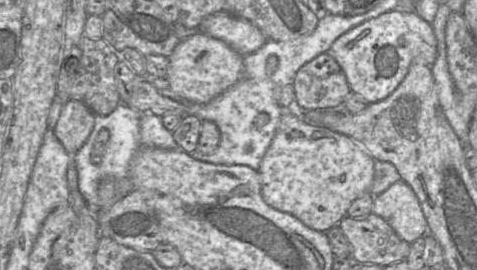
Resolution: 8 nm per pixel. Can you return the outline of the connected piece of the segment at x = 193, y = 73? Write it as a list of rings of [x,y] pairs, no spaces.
[[[200,31],[181,40],[168,56],[168,60],[166,80],[169,88],[194,103],[211,101],[243,76],[243,56],[222,40]]]

